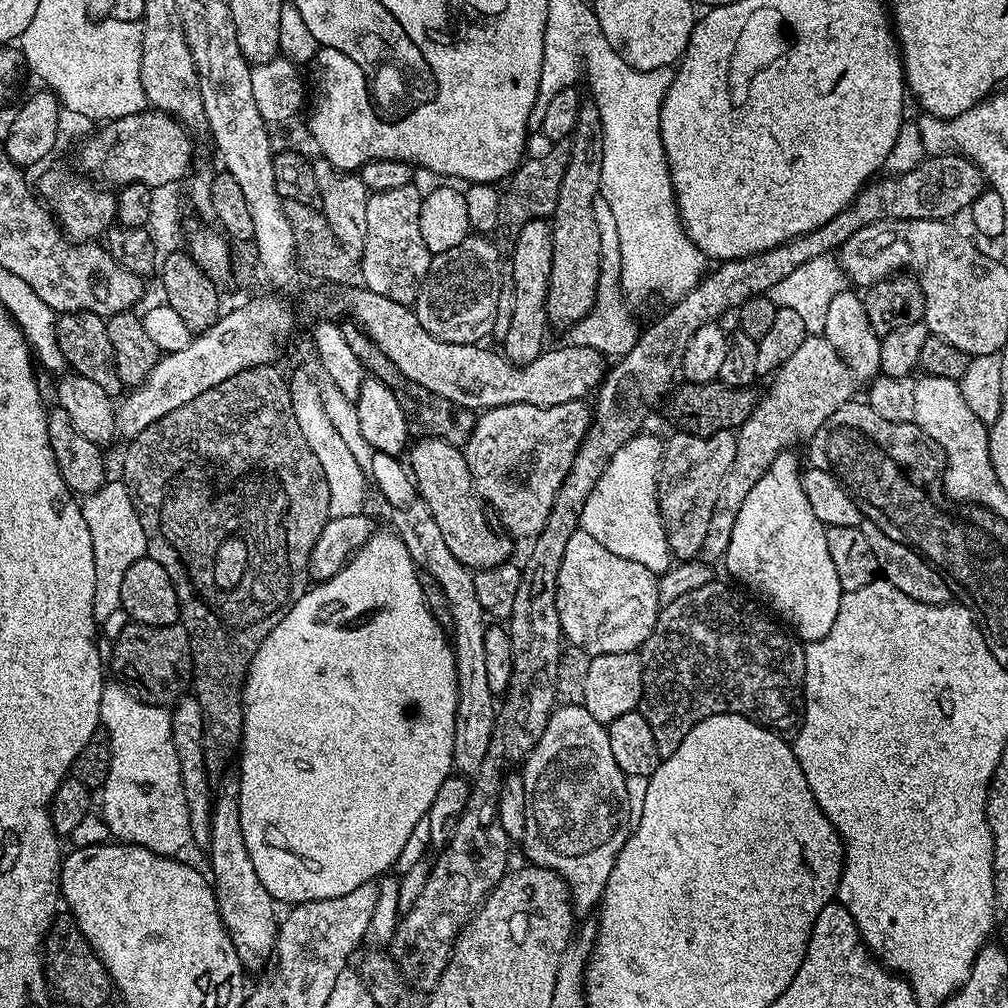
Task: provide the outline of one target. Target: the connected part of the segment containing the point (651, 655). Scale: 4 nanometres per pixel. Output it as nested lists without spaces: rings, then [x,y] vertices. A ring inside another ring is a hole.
[[[709,582],[706,586],[698,586],[698,590],[690,590],[690,594],[682,594],[678,598],[667,601],[661,607],[660,615],[656,618],[656,625],[652,635],[639,649],[640,661],[644,667],[644,673],[642,674],[644,693],[640,695],[640,707],[638,710],[646,718],[646,722],[650,722],[650,730],[654,734],[654,742],[658,745],[658,754],[661,758],[674,754],[674,750],[678,750],[678,746],[682,746],[682,738],[686,738],[686,734],[690,734],[690,730],[694,730],[694,726],[698,726],[698,722],[702,722],[714,714],[736,712],[740,716],[755,720],[757,724],[763,724],[765,728],[773,729],[781,734],[792,734],[799,729],[800,722],[804,718],[805,645],[791,631],[785,630],[783,632],[779,628],[781,625],[767,611],[765,611],[766,613],[759,612],[743,596],[745,593],[740,592],[735,592],[734,589],[727,588],[724,584]]]

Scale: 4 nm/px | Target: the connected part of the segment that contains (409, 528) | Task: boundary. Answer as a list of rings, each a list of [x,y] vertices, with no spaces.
[[[331,382],[325,383],[320,388],[320,400],[324,404],[324,409],[334,430],[338,430],[342,442],[346,442],[346,450],[350,450],[350,454],[354,454],[360,469],[366,470],[371,483],[372,480],[376,483],[381,498],[388,503],[388,516],[392,519],[393,524],[391,527],[406,546],[406,550],[410,550],[410,558],[416,563],[417,569],[434,574],[434,578],[438,578],[438,586],[442,586],[442,590],[446,590],[446,598],[450,602],[450,614],[452,615],[450,643],[452,652],[456,655],[456,677],[458,678],[458,710],[454,726],[452,759],[457,773],[474,774],[480,769],[482,758],[486,758],[486,750],[490,750],[490,738],[494,734],[498,708],[495,703],[492,705],[494,695],[490,690],[489,679],[486,678],[484,643],[487,632],[486,613],[482,610],[482,606],[478,602],[478,594],[474,590],[473,569],[458,562],[458,558],[454,558],[454,554],[450,554],[450,546],[446,546],[446,538],[442,538],[442,530],[439,529],[438,522],[434,522],[430,508],[426,506],[426,502],[420,496],[420,491],[416,489],[415,480],[410,478],[409,469],[397,457],[376,451],[374,446],[370,446],[370,442],[366,442],[366,438],[362,438],[362,426],[358,423],[358,410],[355,403],[348,396],[342,394],[342,390],[338,390],[338,386],[334,386]]]

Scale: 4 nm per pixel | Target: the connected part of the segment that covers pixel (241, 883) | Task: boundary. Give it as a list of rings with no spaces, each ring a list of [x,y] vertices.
[[[225,775],[215,785],[210,842],[206,845],[206,852],[209,862],[212,863],[210,876],[214,881],[216,905],[222,922],[234,942],[234,950],[245,969],[249,973],[256,972],[267,960],[269,963],[273,959],[278,915],[276,916],[277,905],[272,895],[268,893],[266,886],[262,886],[262,882],[258,882],[258,874],[254,874],[254,862],[250,862],[250,850],[246,850],[246,842],[242,838],[239,775]]]

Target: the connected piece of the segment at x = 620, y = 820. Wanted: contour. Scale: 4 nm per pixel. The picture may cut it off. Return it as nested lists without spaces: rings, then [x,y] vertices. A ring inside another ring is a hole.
[[[579,703],[568,704],[557,707],[551,718],[548,720],[546,730],[542,738],[538,738],[538,746],[529,754],[527,760],[522,764],[522,775],[526,794],[528,795],[528,809],[526,810],[526,834],[522,841],[524,852],[529,856],[531,863],[537,868],[549,868],[554,870],[558,875],[564,877],[568,882],[568,889],[572,892],[572,906],[577,913],[588,914],[599,905],[600,899],[604,896],[606,882],[610,878],[610,870],[614,870],[614,862],[622,850],[622,846],[627,842],[630,833],[634,828],[634,821],[630,818],[630,802],[626,794],[626,782],[624,781],[624,772],[618,770],[618,762],[614,762],[614,754],[610,750],[610,738],[608,729],[605,725],[600,724],[591,714],[584,709]]]

